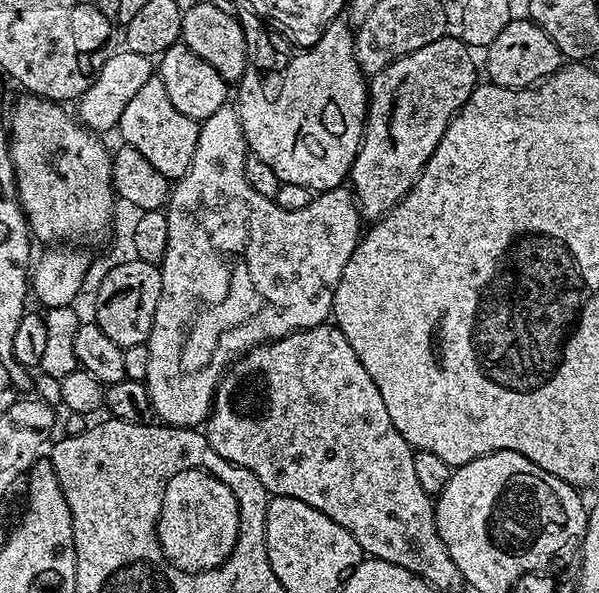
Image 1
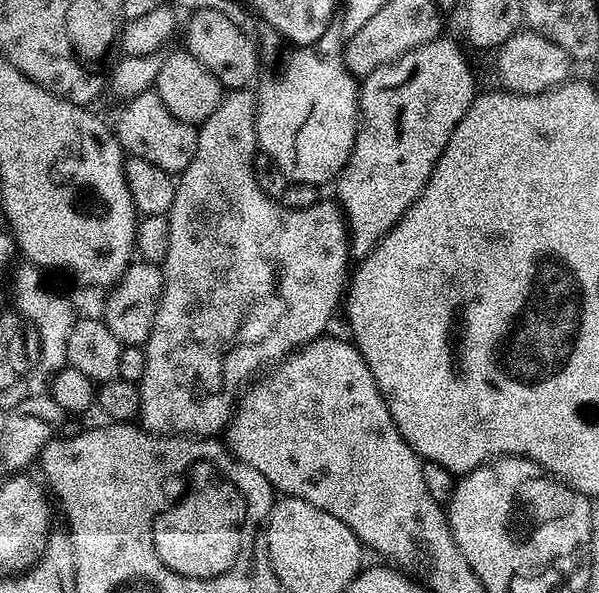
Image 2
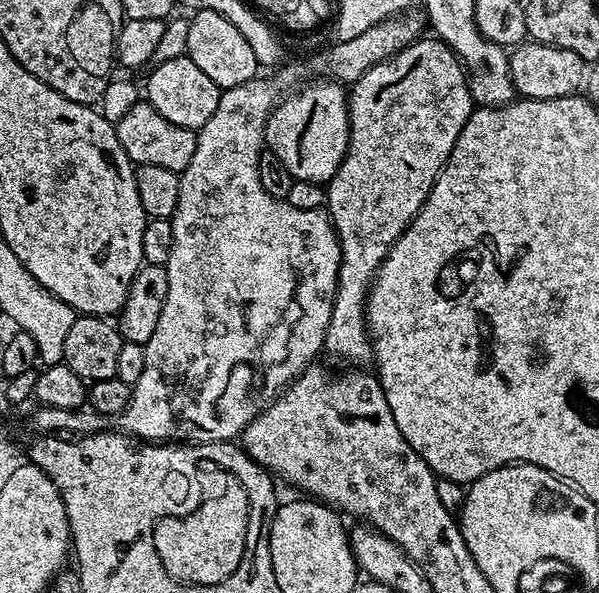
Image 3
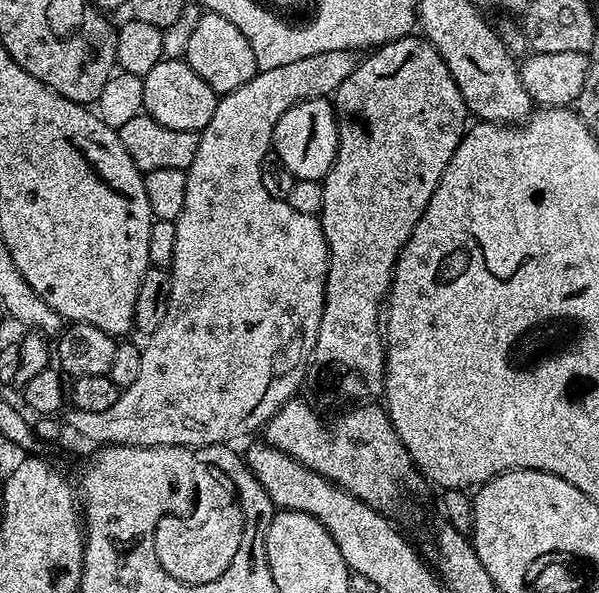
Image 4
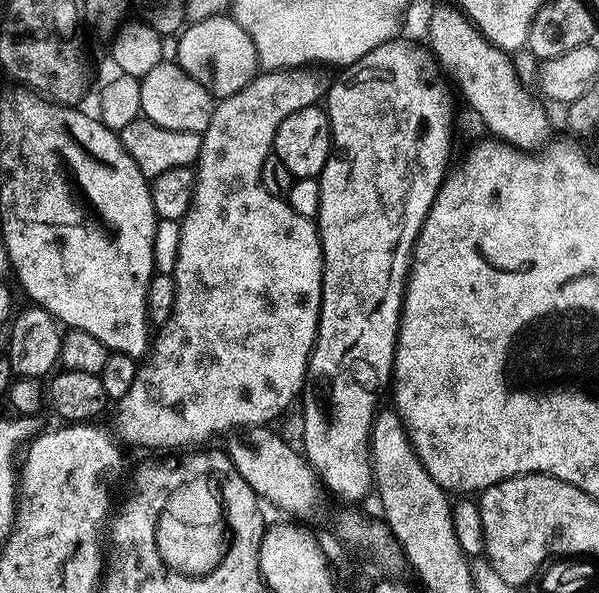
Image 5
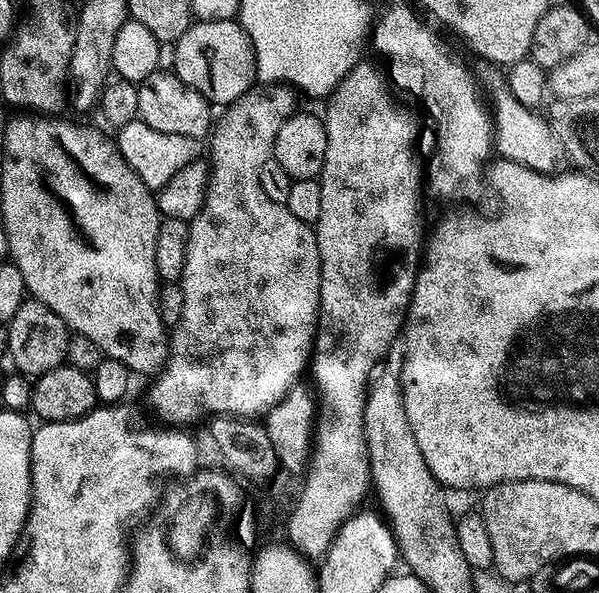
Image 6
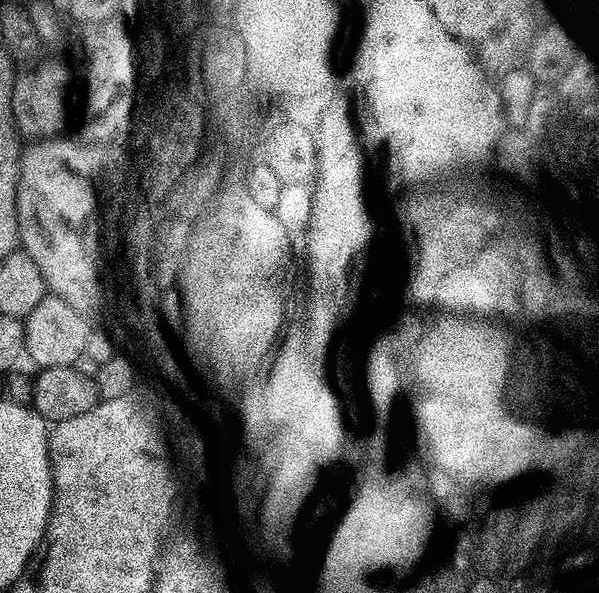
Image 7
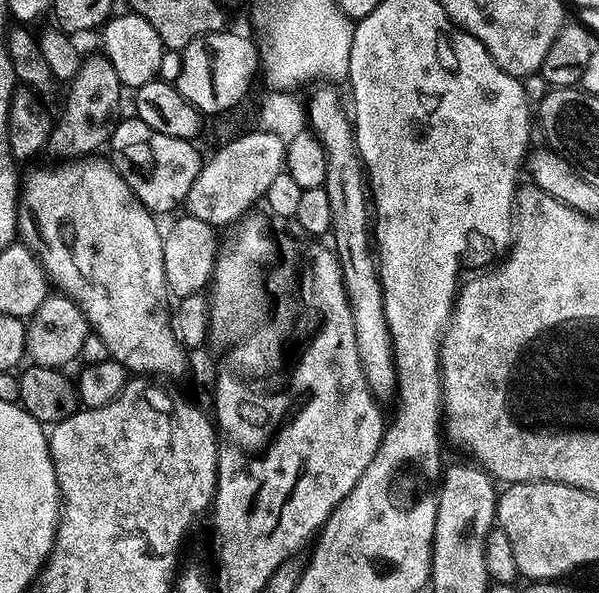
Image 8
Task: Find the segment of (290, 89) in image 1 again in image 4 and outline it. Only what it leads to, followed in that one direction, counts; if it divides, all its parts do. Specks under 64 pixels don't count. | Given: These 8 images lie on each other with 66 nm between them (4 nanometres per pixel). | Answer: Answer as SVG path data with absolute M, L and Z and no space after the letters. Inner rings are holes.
M328 98L304 100L300 104L295 104L290 110L286 110L286 114L282 114L282 118L278 118L272 135L272 148L278 154L278 158L282 158L282 162L286 162L290 174L294 174L298 180L323 181L324 177L328 175L328 171L332 169L339 145L340 131L336 125L336 110L333 101Z

